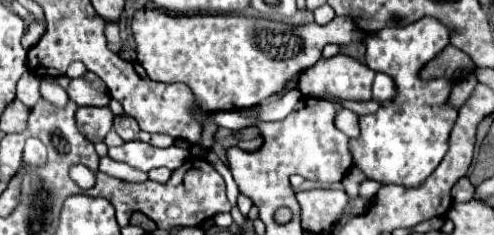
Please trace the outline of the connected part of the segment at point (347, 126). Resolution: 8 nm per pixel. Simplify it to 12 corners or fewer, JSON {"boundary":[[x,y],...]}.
{"boundary":[[338,107],[334,125],[348,137],[358,137],[358,113]]}

